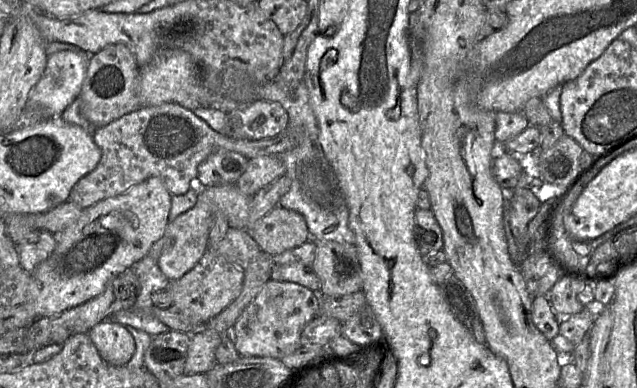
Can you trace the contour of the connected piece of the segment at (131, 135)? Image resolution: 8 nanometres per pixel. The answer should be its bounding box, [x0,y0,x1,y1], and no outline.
[68,103,297,209]

